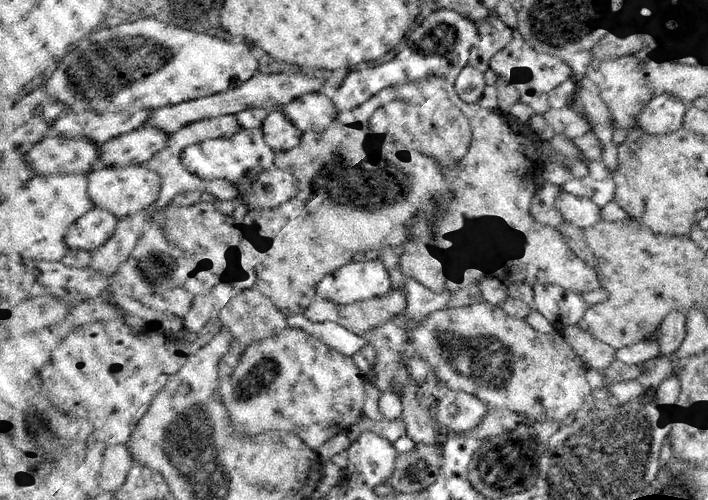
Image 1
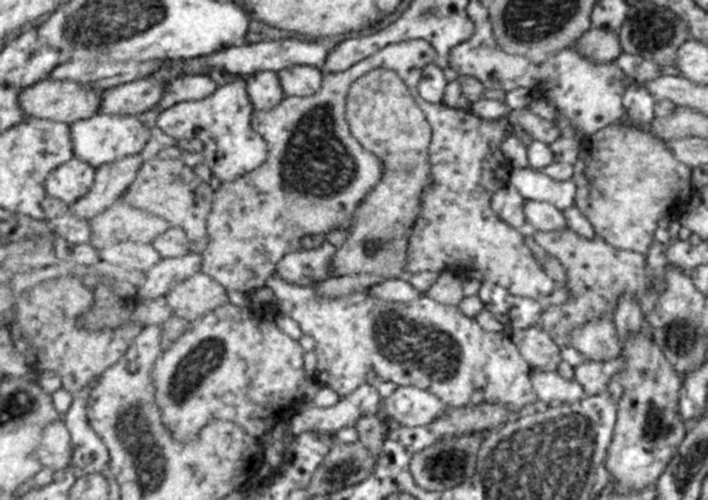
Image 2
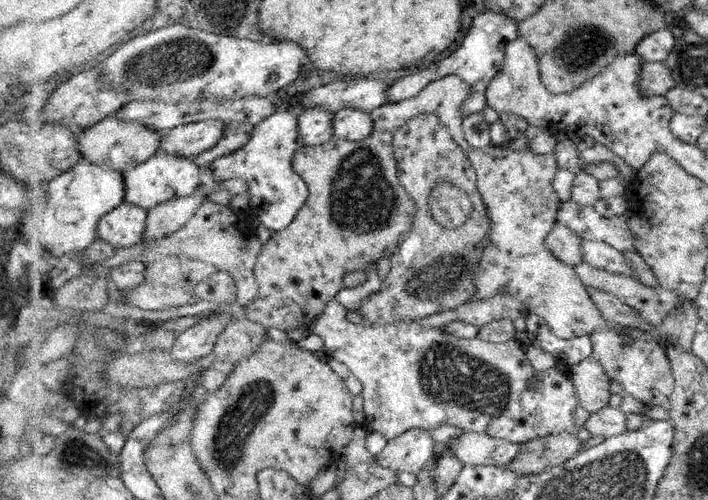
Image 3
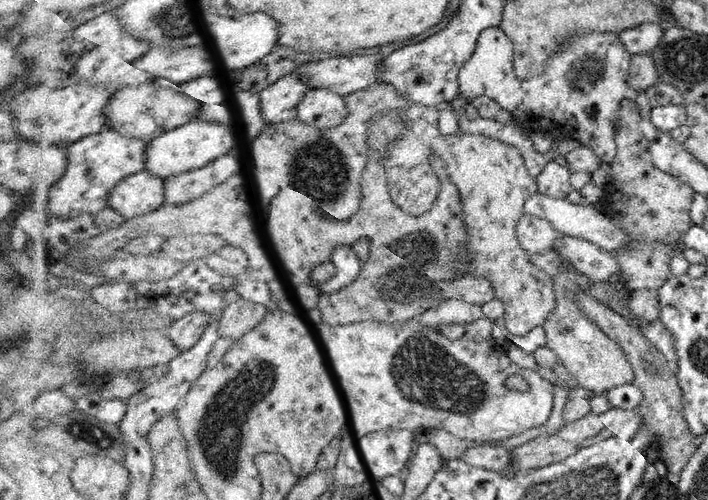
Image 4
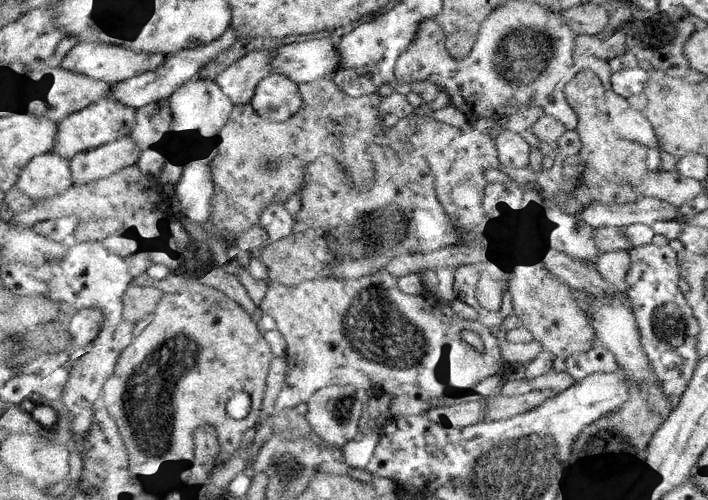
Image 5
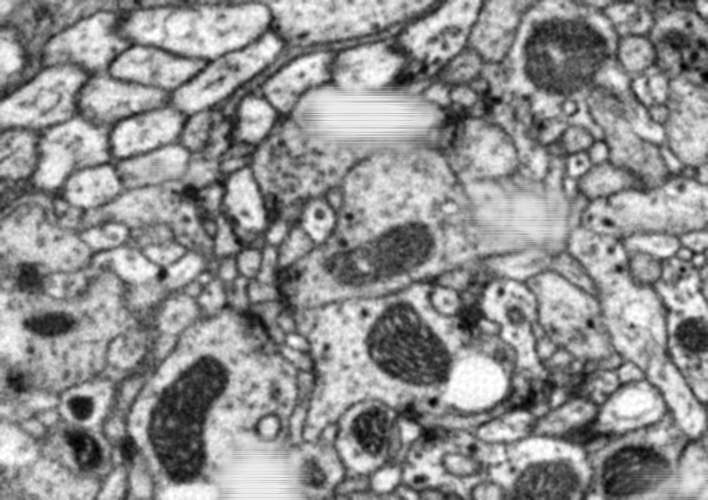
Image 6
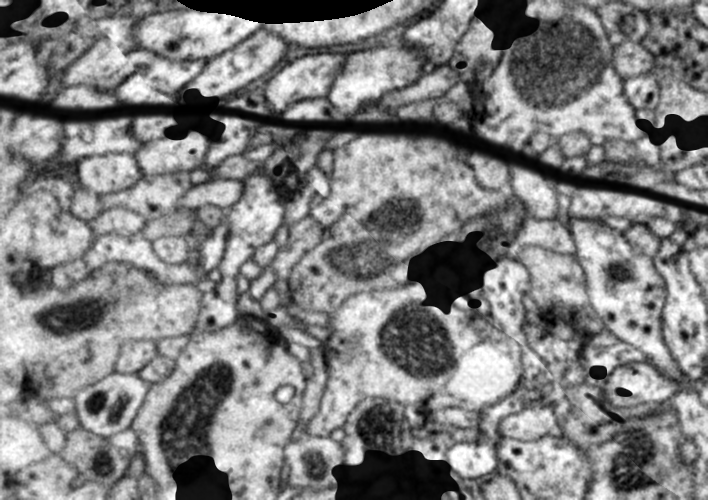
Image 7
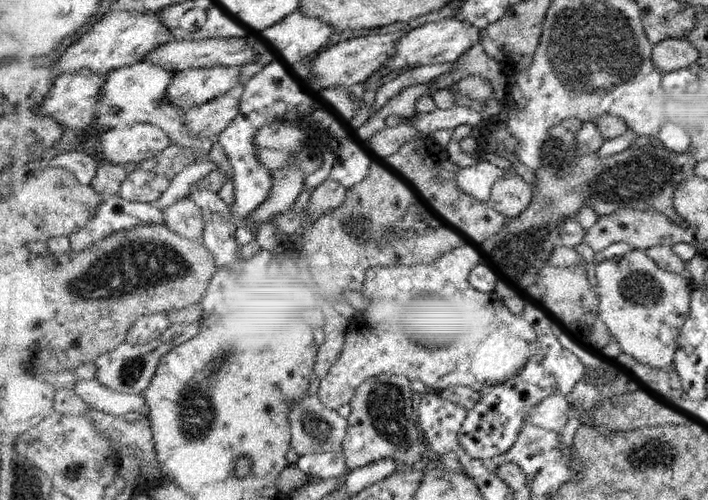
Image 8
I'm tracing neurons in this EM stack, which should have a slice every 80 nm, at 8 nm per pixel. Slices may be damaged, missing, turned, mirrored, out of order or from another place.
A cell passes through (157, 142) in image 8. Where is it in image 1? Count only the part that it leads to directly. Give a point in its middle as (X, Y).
(92, 231)

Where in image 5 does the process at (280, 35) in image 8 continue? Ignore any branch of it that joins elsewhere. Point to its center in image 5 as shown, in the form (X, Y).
(180, 69)

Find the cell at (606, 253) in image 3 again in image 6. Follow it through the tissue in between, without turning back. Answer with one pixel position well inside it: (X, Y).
(636, 316)

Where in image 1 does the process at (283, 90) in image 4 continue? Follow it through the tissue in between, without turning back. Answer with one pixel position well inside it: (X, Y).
(280, 135)

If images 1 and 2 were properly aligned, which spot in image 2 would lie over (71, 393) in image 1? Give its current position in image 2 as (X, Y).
(37, 346)

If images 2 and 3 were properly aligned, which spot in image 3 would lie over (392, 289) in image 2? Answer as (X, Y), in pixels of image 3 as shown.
(442, 330)

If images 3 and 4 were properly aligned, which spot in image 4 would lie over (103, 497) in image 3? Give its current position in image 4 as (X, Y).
(93, 473)

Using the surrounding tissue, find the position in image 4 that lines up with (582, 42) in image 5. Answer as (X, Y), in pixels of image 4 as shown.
(643, 60)

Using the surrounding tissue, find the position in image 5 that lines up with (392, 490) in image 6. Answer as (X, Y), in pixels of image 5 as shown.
(361, 471)

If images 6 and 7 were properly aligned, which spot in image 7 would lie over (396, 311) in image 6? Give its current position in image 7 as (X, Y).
(407, 304)

